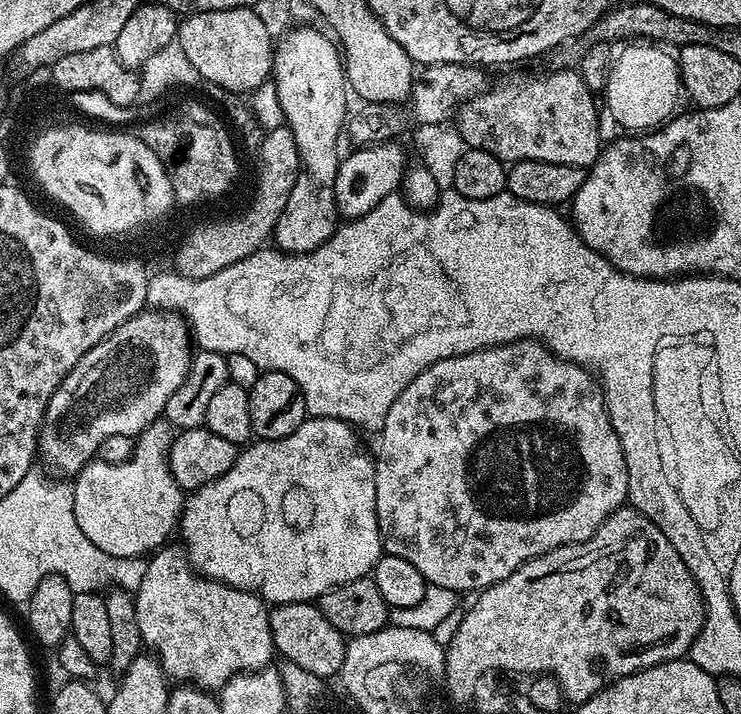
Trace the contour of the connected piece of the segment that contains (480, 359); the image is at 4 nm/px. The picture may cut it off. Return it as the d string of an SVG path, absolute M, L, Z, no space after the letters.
M535 338L515 340L509 344L499 344L434 362L434 366L422 370L422 374L418 374L418 378L414 378L414 382L410 382L410 386L406 386L398 398L394 398L394 406L390 406L385 414L378 436L380 453L374 456L374 490L383 551L389 556L406 558L406 562L418 566L418 574L422 574L425 585L444 586L459 594L479 594L485 588L510 578L514 570L550 550L586 542L598 530L598 526L610 518L610 514L625 507L628 498L626 458L622 442L618 434L614 434L614 426L608 417L608 408L604 405L604 389L599 379L589 369L555 356Z

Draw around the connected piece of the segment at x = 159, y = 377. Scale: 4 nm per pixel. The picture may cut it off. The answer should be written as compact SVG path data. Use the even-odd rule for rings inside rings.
M145 310L131 316L122 326L115 328L98 346L89 350L82 359L62 378L58 390L46 406L46 414L40 423L39 455L43 467L60 478L72 478L81 472L97 455L96 452L107 440L115 436L139 437L140 433L161 419L170 394L182 386L182 378L190 370L194 355L194 341L187 320L178 312Z

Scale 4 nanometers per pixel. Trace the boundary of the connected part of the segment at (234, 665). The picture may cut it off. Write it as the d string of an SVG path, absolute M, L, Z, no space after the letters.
M165 543L151 553L142 586L138 586L134 594L138 630L142 630L145 645L160 661L165 676L176 682L191 682L197 688L219 690L239 672L257 672L260 668L269 667L273 663L274 649L268 617L270 608L266 601L254 592L238 590L201 576L188 561L187 551L179 543L172 543Z

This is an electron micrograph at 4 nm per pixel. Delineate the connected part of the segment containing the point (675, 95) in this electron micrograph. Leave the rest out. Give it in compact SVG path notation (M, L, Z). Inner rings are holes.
M633 40L615 53L608 84L602 91L602 100L608 103L609 116L625 131L643 134L656 130L677 115L680 96L685 95L680 80L680 57L669 45L658 40Z

